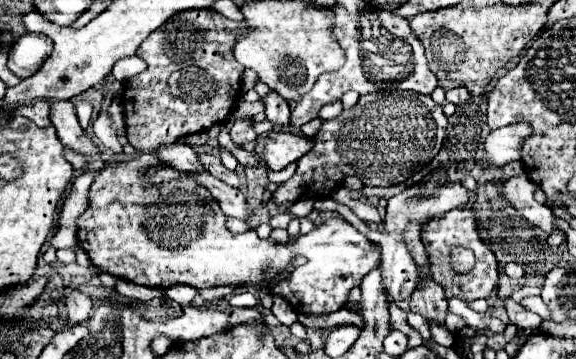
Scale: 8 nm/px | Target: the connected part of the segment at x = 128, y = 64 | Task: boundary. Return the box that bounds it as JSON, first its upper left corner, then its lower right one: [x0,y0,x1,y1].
[113,56,145,82]

